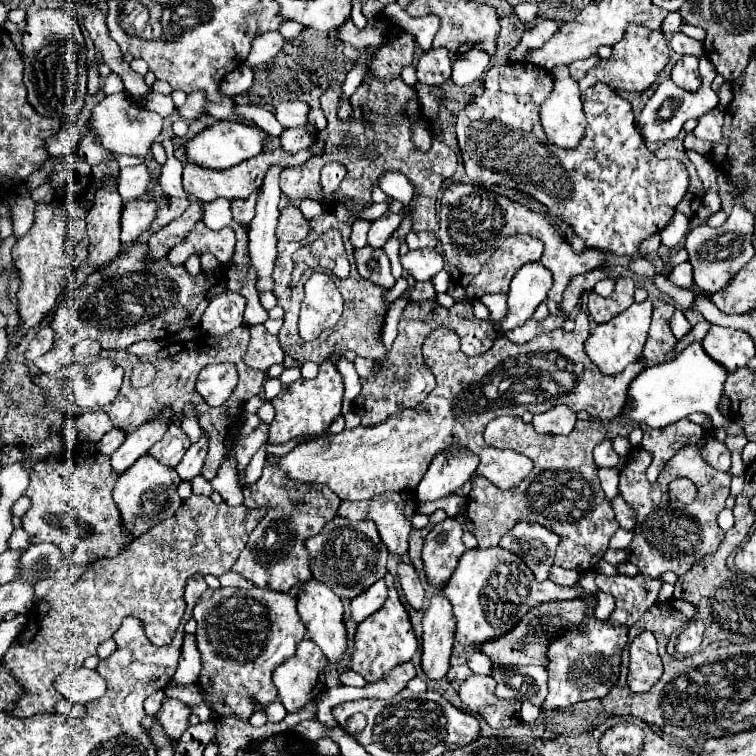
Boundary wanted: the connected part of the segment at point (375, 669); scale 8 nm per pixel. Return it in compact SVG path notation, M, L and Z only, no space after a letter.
M391 587L389 595L385 599L385 605L375 611L371 617L367 617L363 623L357 625L355 637L353 637L353 653L347 661L347 667L355 673L359 673L367 683L379 681L385 673L389 673L395 665L411 661L411 657L417 653L417 639L413 633L413 627L409 623L407 611L399 601L397 591Z

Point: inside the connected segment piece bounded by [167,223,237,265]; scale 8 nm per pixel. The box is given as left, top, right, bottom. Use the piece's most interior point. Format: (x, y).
(221, 243)

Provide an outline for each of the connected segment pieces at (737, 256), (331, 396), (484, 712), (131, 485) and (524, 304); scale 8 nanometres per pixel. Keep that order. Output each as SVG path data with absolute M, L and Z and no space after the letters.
M719 171L717 175L717 185L719 185L719 193L733 195L733 211L729 219L717 229L703 223L691 229L685 237L685 249L689 253L689 263L693 265L693 281L703 293L709 293L709 295L721 291L733 279L733 275L737 275L737 271L741 271L741 267L745 267L745 263L753 257L753 247L751 247L753 215L741 203L743 189L739 189L739 185L729 181L729 175L723 175L723 171Z
M331 361L319 365L319 375L311 381L297 379L289 385L283 385L281 393L275 397L275 421L269 429L269 443L279 445L287 443L305 433L323 433L329 429L331 421L341 415L343 401L343 379L337 367Z
M469 675L459 687L463 709L481 715L493 729L505 729L521 723L521 701L497 699L493 695L493 685L495 683L489 675Z
M143 455L141 459L137 459L137 463L117 479L113 487L113 501L119 507L119 515L125 531L133 539L147 533L153 525L173 517L173 513L181 505L181 499L177 495L177 485L179 485L179 479L175 469L161 467L161 463L157 463L155 459L149 459L149 455Z
M529 263L517 271L511 281L509 297L507 297L507 315L501 321L491 321L489 309L478 299L473 303L475 315L483 321L489 321L497 333L507 333L519 325L523 325L535 311L535 307L547 297L547 289L551 287L553 279L541 263Z

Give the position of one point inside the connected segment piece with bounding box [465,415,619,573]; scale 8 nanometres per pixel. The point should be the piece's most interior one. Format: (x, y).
(562, 492)

